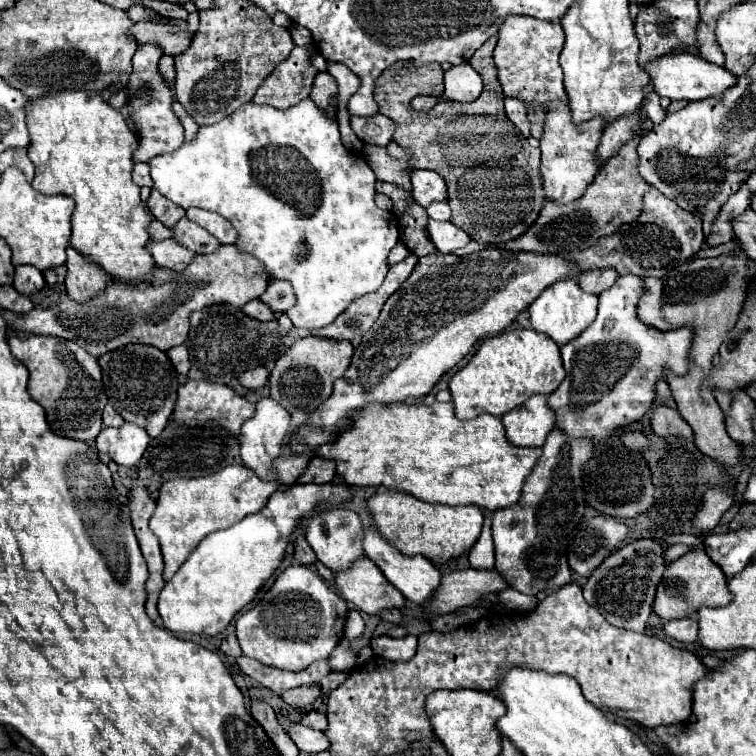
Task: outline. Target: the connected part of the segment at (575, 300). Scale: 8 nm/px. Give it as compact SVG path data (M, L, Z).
M563 279L555 285L549 285L531 305L529 305L529 319L535 331L549 335L559 347L575 339L583 329L587 329L597 317L597 295L585 293L577 279Z

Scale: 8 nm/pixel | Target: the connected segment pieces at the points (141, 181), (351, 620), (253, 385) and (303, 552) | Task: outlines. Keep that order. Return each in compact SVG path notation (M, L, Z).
M135 163L135 167L133 167L133 181L139 187L143 187L143 185L151 187L151 177L149 177L149 165L147 163Z
M351 609L347 613L347 621L345 622L344 636L350 641L354 636L360 636L363 633L363 618L357 609Z
M257 367L257 369L251 369L251 371L245 371L241 377L239 377L239 383L245 387L245 389L257 389L257 387L263 387L269 379L269 373L265 367Z
M299 535L297 539L295 539L295 559L299 561L299 563L305 563L305 565L309 565L309 563L315 563L315 553L313 553L313 549L305 543L305 537L303 535Z

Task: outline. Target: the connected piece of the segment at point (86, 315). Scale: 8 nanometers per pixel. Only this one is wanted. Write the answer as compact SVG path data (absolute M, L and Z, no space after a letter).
M221 245L211 255L197 255L183 271L155 267L151 281L127 283L111 279L107 287L87 303L77 303L67 293L53 291L29 313L17 315L13 329L71 339L93 357L129 343L145 343L169 351L187 339L189 315L193 311L217 303L227 303L241 309L247 301L261 297L267 285L269 277L255 257L239 253L233 249L233 245Z

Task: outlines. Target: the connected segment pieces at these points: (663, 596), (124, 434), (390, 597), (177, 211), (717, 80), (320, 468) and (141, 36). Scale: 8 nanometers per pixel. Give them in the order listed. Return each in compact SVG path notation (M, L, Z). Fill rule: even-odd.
M695 547L677 561L667 565L667 573L659 583L657 597L653 603L653 611L663 619L681 619L681 617L695 617L697 609L707 607L725 607L731 601L731 593L727 589L727 577L723 571L703 553L703 547Z
M125 423L121 427L105 427L101 429L99 437L95 439L95 445L101 453L107 453L117 465L135 465L147 445L149 445L149 435L143 427Z
M361 557L347 569L337 571L335 589L347 603L353 603L359 611L369 615L375 615L381 609L405 605L405 597L383 577L379 567L367 557Z
M151 191L151 197L147 201L147 207L151 211L151 215L155 219L159 219L167 229L173 229L175 223L185 215L185 209L175 205L173 201L169 201L167 197L163 197L157 191Z
M667 53L661 55L655 61L649 61L643 65L643 71L649 75L651 85L659 97L669 97L669 99L687 99L687 101L699 101L707 97L717 97L725 93L729 87L735 85L737 77L731 75L725 67L707 63L701 57L695 57L691 53Z
M313 457L309 467L305 469L305 473L299 477L301 483L317 483L317 485L323 485L323 483L329 483L333 481L337 469L335 469L335 461L329 461L329 459L323 459L323 457Z
M161 17L161 21L153 23L135 23L131 33L135 35L137 43L151 43L161 47L163 55L177 57L191 45L191 33L187 31L187 21L181 19L167 19Z

